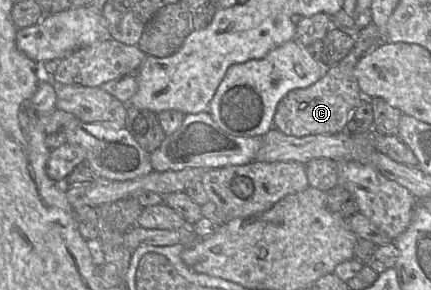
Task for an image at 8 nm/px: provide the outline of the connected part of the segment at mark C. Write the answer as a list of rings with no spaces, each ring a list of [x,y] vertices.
[[[372,21],[362,24],[355,36],[354,47],[346,57],[326,68],[324,76],[317,82],[307,88],[291,90],[279,102],[273,128],[294,137],[344,132],[351,113],[364,98],[354,74],[355,66],[362,57],[382,43],[379,29]]]

